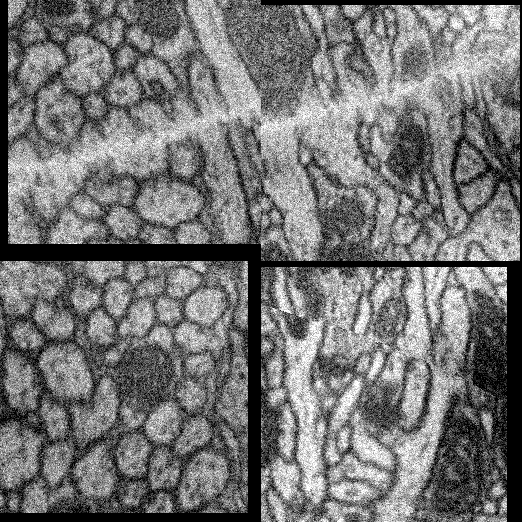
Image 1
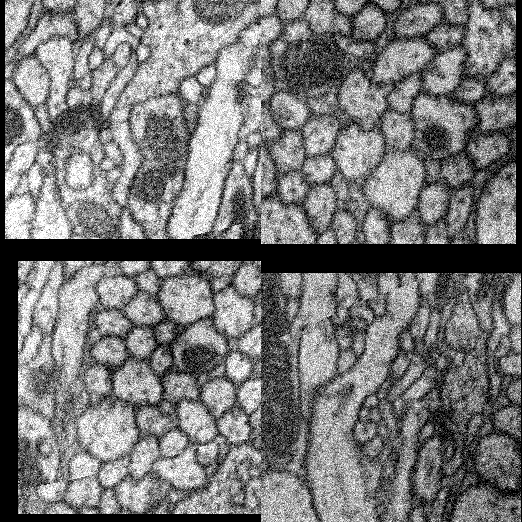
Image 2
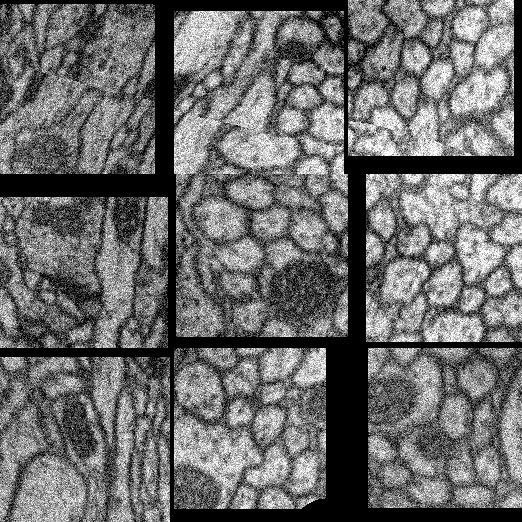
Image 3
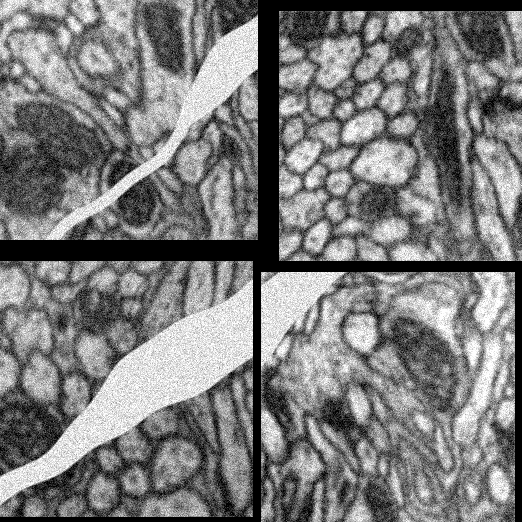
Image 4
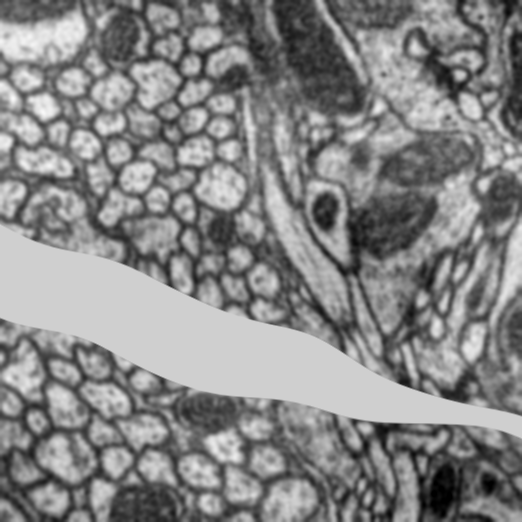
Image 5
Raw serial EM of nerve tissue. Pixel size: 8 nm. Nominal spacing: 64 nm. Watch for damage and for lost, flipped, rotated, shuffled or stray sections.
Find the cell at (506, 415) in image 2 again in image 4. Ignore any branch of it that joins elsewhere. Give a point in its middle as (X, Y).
(161, 421)

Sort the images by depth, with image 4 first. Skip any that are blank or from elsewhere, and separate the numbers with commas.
4, 5, 3, 1, 2

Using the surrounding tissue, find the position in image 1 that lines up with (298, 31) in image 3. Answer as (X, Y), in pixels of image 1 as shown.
(156, 68)

